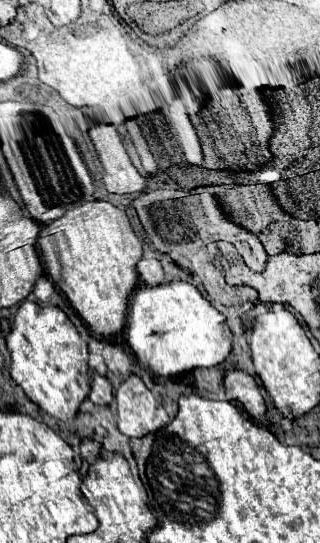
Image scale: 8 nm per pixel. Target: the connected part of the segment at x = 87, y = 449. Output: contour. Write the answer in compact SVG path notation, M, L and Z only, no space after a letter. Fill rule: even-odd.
M82 440L80 442L80 454L84 460L88 460L92 464L100 454L100 444L94 440Z

